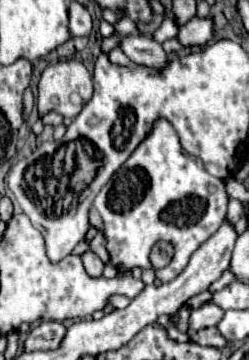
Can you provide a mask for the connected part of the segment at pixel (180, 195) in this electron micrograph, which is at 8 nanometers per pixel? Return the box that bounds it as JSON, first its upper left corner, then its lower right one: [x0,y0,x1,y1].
[93,120,227,282]

